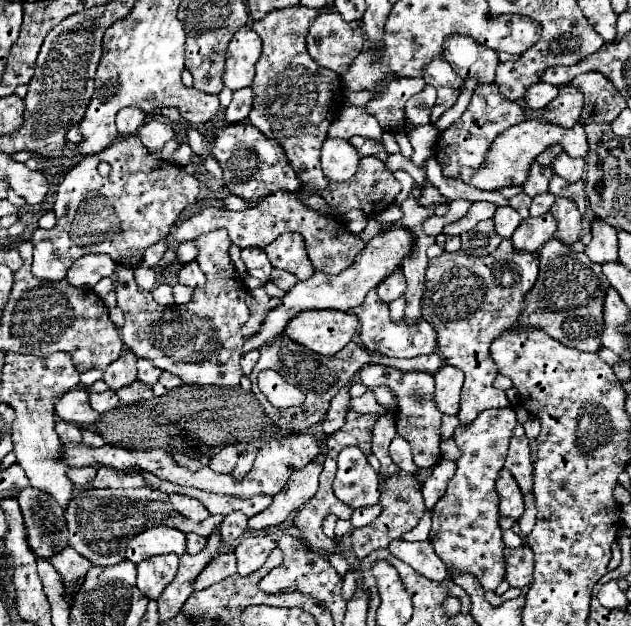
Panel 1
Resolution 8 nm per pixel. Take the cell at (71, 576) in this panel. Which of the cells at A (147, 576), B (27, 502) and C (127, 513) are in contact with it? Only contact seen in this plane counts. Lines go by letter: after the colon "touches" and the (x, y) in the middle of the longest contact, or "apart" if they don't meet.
A: apart
B: touches (58, 552)
C: touches (81, 554)

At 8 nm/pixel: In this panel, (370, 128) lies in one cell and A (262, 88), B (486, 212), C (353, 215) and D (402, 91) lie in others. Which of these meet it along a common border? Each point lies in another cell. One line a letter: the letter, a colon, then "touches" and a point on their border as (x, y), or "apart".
A: touches (333, 119)
B: apart
C: apart
D: touches (376, 119)

